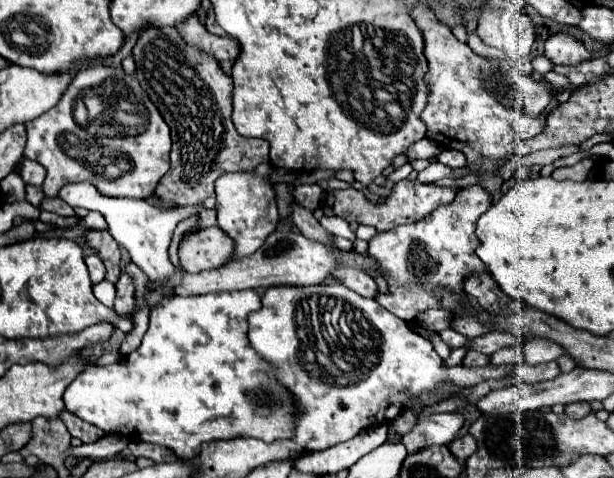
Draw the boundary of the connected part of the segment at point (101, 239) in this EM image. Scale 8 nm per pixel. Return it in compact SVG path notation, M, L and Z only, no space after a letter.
M103 229L103 231L89 231L87 233L87 243L97 249L97 253L101 255L105 267L107 267L107 275L105 279L111 281L111 283L117 283L119 275L121 275L121 269L119 269L119 259L121 259L121 253L119 253L119 247L117 247L117 241L111 239L109 231Z

